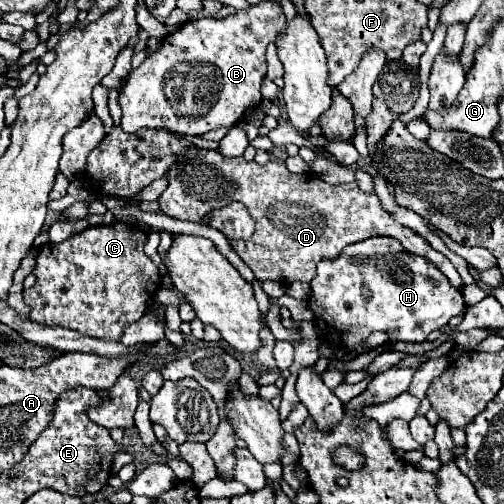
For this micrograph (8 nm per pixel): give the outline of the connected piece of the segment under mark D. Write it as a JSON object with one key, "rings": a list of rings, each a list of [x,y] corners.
{"rings":[[[196,146],[186,150],[186,154],[182,154],[182,158],[178,158],[178,162],[174,162],[174,166],[170,166],[170,170],[166,172],[166,180],[168,180],[168,186],[160,194],[158,204],[166,216],[172,216],[178,220],[206,224],[204,220],[206,220],[206,214],[210,214],[210,210],[218,210],[222,206],[228,206],[232,200],[238,200],[246,206],[248,214],[256,222],[256,230],[254,230],[250,240],[230,240],[230,246],[244,260],[244,264],[252,268],[252,272],[256,274],[258,280],[274,280],[274,282],[280,282],[284,286],[292,284],[296,280],[310,282],[316,274],[316,264],[324,258],[330,258],[330,260],[336,258],[344,246],[354,244],[354,242],[362,242],[362,240],[372,238],[372,236],[390,236],[390,238],[396,238],[398,242],[402,242],[406,252],[418,254],[418,256],[426,258],[428,262],[434,262],[438,266],[438,270],[442,268],[442,274],[446,274],[448,282],[458,292],[462,292],[462,288],[464,288],[460,274],[456,272],[456,268],[450,264],[450,260],[446,256],[436,252],[416,232],[398,224],[392,214],[382,210],[378,198],[374,194],[360,192],[356,182],[342,184],[342,186],[330,186],[330,184],[322,182],[316,174],[310,174],[310,172],[292,174],[284,166],[284,162],[278,162],[278,160],[270,160],[268,164],[260,166],[254,160],[246,162],[244,158],[226,158],[220,152],[202,150]]]}

